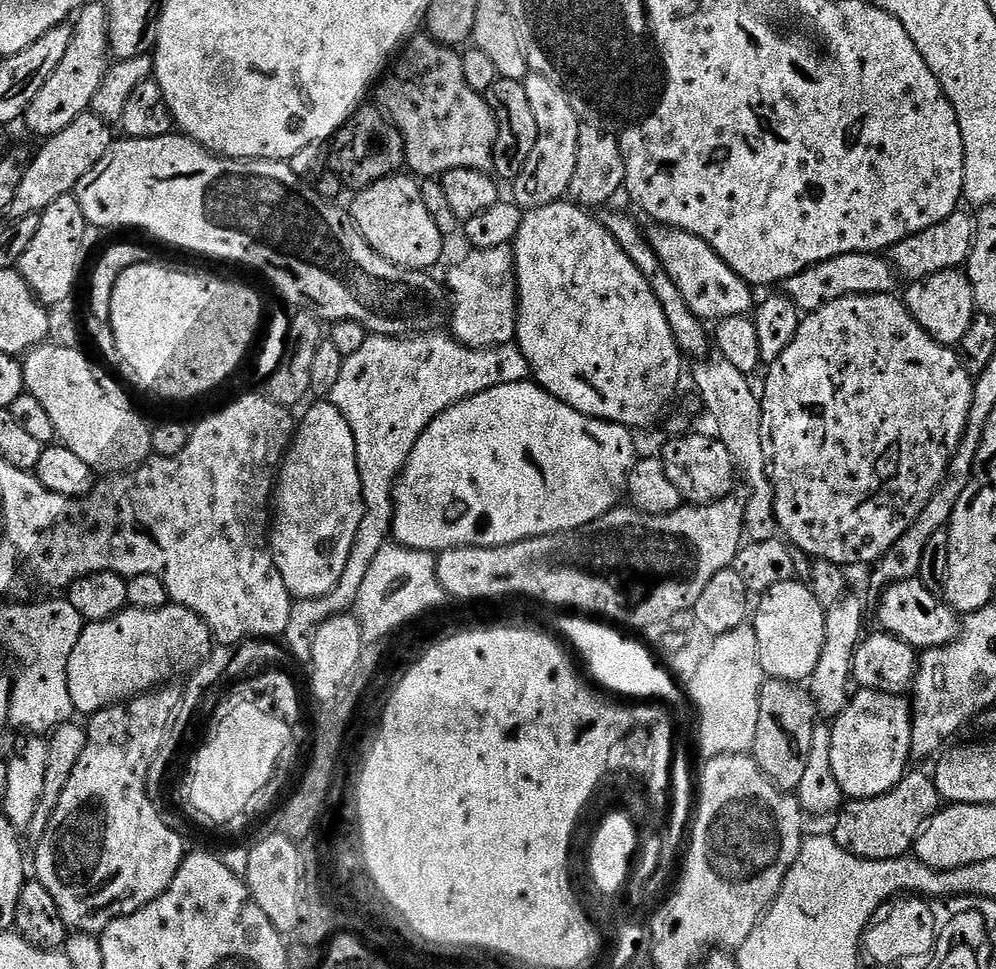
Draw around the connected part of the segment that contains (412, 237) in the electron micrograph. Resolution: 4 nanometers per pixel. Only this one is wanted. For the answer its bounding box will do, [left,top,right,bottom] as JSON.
[350,174,446,270]

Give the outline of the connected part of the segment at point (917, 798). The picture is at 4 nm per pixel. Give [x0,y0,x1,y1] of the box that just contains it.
[834,771,942,860]

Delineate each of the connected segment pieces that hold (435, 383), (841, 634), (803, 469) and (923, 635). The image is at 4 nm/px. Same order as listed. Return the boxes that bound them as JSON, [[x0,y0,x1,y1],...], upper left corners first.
[[282,330,532,662],[806,594,864,718],[760,296,973,566],[879,579,962,650]]

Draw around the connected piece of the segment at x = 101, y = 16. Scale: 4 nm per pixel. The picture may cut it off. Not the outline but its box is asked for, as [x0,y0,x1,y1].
[22,3,110,138]

